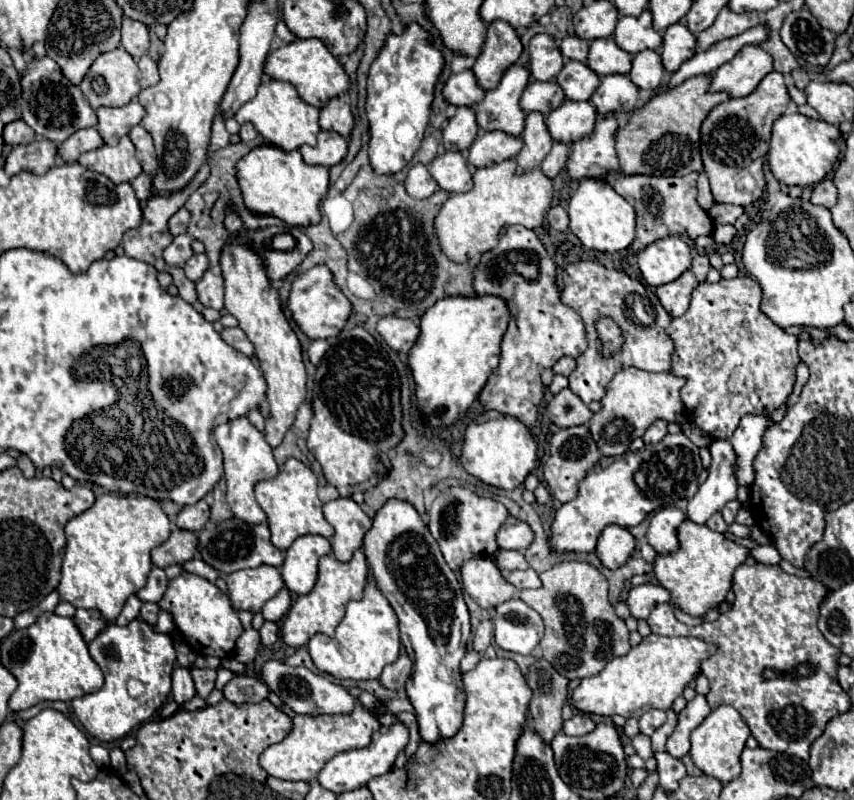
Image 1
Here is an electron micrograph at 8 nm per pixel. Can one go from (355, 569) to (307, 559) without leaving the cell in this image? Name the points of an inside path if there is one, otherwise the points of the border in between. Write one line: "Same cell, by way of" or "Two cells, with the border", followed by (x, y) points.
Two cells, with the border (293, 597), (307, 595), (307, 593), (311, 593), (318, 579), (319, 559), (323, 557), (323, 555), (332, 554)

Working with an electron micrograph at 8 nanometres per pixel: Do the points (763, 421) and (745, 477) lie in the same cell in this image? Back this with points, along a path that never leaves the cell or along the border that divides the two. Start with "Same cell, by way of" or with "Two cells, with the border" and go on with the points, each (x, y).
Same cell, by way of (746, 468)

